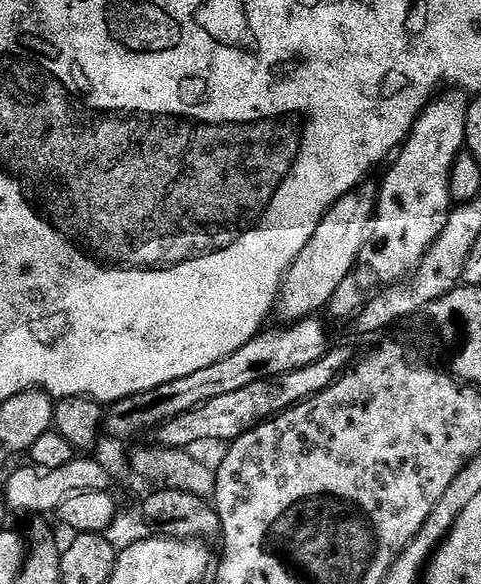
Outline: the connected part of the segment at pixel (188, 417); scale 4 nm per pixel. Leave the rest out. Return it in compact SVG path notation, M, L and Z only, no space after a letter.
M333 347L307 367L284 373L278 377L269 377L259 383L251 383L251 387L239 387L239 391L218 395L215 399L207 399L207 403L199 403L199 407L191 407L191 411L183 411L181 415L167 419L152 430L152 444L162 445L168 449L189 449L197 447L193 445L199 444L200 441L232 443L254 425L259 425L277 416L283 410L290 409L300 401L306 401L308 397L332 385L346 369L350 368L354 360L352 357L351 350Z

